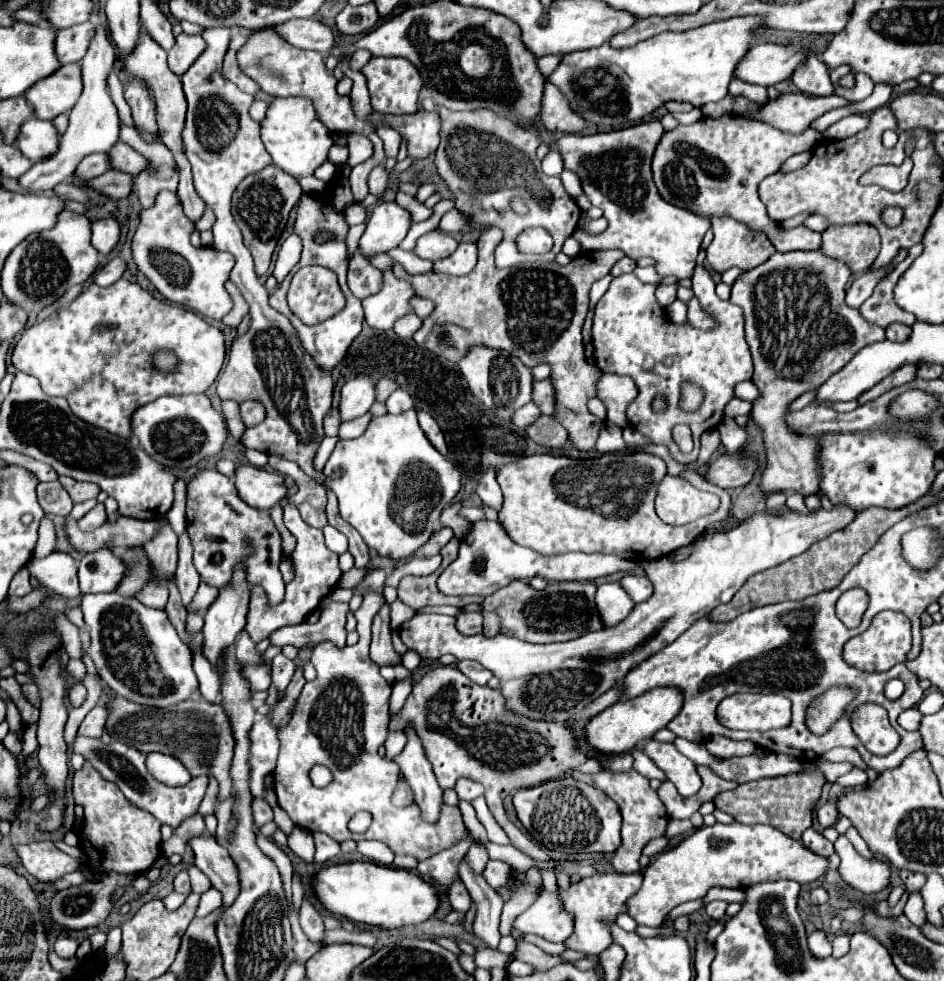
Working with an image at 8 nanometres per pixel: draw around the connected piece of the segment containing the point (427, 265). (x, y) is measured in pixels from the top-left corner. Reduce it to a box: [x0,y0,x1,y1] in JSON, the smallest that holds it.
[389,249,433,273]

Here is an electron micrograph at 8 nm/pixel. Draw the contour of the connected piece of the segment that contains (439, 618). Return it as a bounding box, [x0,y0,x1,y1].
[399,505,855,723]

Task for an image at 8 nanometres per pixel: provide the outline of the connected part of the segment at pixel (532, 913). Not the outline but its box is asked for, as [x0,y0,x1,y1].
[513,870,573,943]

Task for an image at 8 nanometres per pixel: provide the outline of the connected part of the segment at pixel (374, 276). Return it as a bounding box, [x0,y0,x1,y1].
[347,251,383,299]

